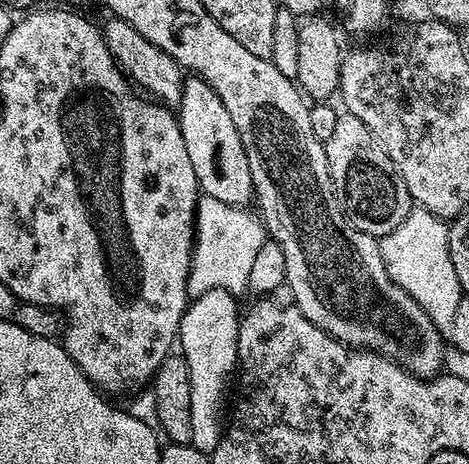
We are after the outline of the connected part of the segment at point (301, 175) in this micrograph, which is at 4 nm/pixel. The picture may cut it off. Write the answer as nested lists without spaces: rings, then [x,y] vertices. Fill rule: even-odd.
[[[292,85],[290,94],[278,94],[274,102],[256,104],[252,96],[250,104],[252,107],[244,106],[244,102],[236,98],[236,114],[232,119],[242,136],[242,144],[250,160],[250,172],[256,189],[254,198],[257,203],[260,201],[258,210],[262,221],[271,241],[277,242],[286,256],[284,281],[294,291],[296,309],[301,310],[308,320],[318,324],[318,328],[347,346],[385,354],[417,378],[436,377],[444,364],[445,335],[436,327],[434,320],[426,316],[423,308],[396,283],[392,271],[382,260],[379,241],[371,234],[354,228],[354,224],[350,224],[340,209],[340,201],[331,189],[324,142],[316,139],[305,95]]]

